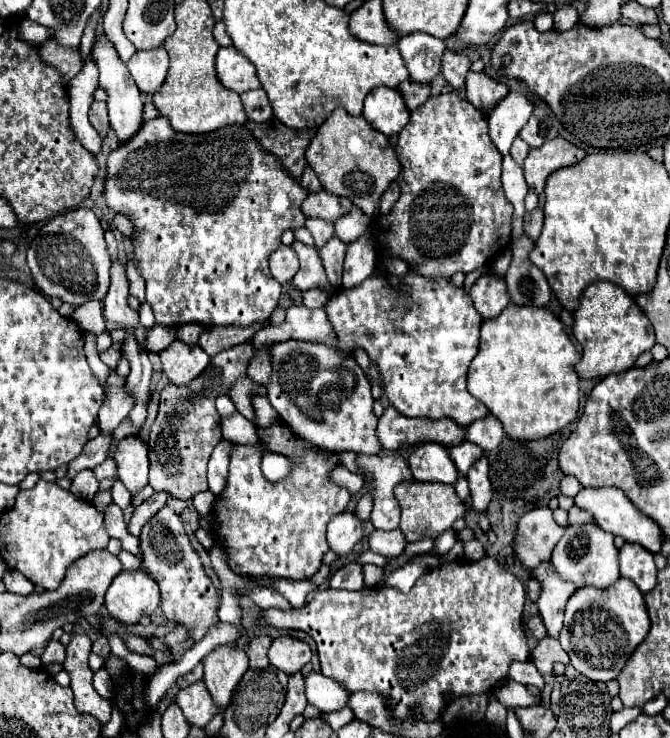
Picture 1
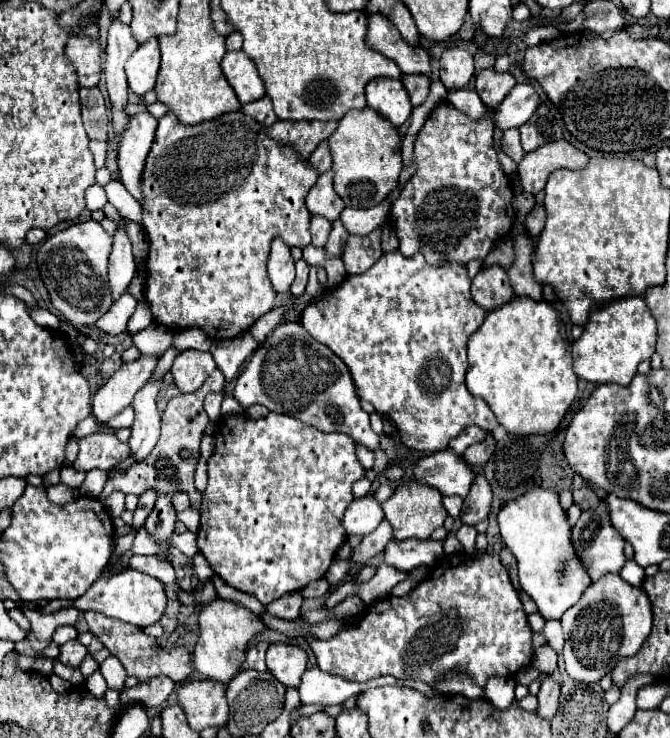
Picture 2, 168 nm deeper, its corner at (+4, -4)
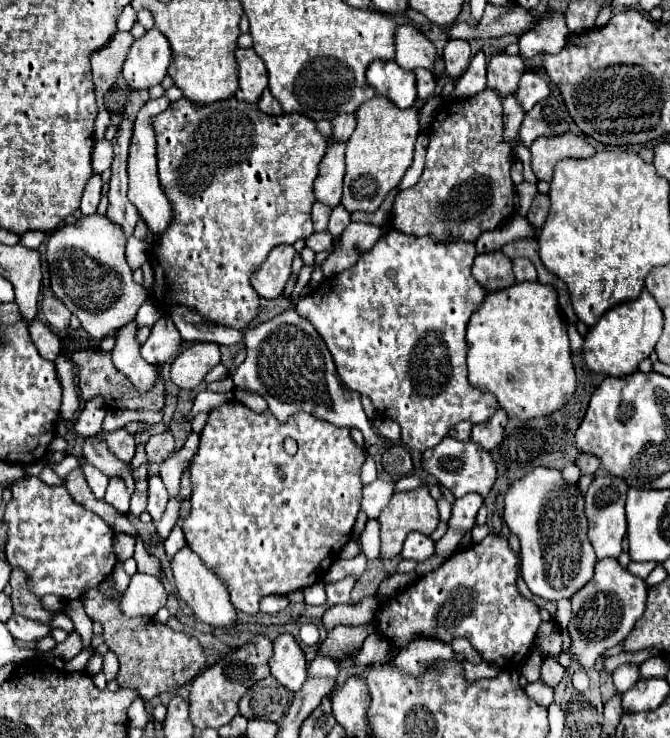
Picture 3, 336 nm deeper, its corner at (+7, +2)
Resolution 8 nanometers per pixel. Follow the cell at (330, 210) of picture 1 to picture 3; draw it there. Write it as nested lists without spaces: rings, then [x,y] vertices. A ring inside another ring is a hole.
[[[336,144],[326,150],[320,162],[320,174],[314,182],[316,200],[332,208],[338,206],[342,198],[342,178],[344,178],[344,144]]]

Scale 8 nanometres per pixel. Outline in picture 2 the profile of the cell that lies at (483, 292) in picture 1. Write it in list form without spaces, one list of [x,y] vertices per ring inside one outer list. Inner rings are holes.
[[[495,264],[477,272],[471,282],[471,296],[483,310],[491,312],[513,300],[515,292],[509,284],[507,272]]]

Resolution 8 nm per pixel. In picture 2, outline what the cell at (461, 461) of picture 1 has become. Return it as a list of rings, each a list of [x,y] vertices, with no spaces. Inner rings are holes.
[[[487,434],[487,438],[481,440],[479,444],[473,444],[473,446],[463,454],[463,458],[465,458],[471,466],[483,466],[483,464],[491,458],[493,450],[495,450],[495,438],[493,438],[493,434]]]

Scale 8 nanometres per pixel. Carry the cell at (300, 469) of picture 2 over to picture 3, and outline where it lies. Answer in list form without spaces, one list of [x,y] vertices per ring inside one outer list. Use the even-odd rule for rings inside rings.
[[[232,400],[226,402],[218,408],[214,408],[208,414],[208,422],[204,426],[204,430],[200,432],[200,446],[196,456],[190,462],[190,480],[192,480],[192,512],[184,522],[184,534],[186,534],[186,542],[188,546],[202,558],[202,562],[222,580],[222,584],[228,588],[230,600],[236,606],[236,610],[246,612],[246,614],[256,614],[258,612],[258,602],[262,596],[268,594],[290,594],[294,590],[300,588],[308,588],[310,584],[316,584],[324,578],[324,572],[328,572],[328,568],[338,560],[338,554],[342,550],[342,546],[350,540],[352,534],[352,526],[358,514],[358,502],[362,496],[362,482],[360,482],[360,468],[366,460],[366,452],[350,438],[350,430],[348,428],[338,428],[334,424],[328,424],[312,414],[306,412],[298,412],[292,418],[288,418],[288,422],[278,422],[272,412],[264,412],[264,414],[256,414],[250,408],[246,408],[244,404]],[[286,438],[294,438],[298,442],[298,452],[294,456],[288,456],[288,452],[284,450],[284,440]]]

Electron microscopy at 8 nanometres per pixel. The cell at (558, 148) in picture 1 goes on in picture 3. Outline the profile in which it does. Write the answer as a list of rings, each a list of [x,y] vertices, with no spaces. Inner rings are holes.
[[[570,132],[548,138],[542,136],[530,146],[532,172],[538,180],[550,182],[556,162],[560,162],[562,158],[590,158],[594,152],[596,150],[592,144],[584,142],[582,138]]]

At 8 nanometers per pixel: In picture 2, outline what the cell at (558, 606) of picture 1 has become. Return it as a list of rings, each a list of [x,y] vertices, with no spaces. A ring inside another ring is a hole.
[[[533,488],[507,502],[499,512],[501,538],[519,564],[519,584],[535,600],[545,620],[557,620],[567,608],[579,602],[591,578],[571,544],[571,526],[561,508],[559,494],[549,488]]]

